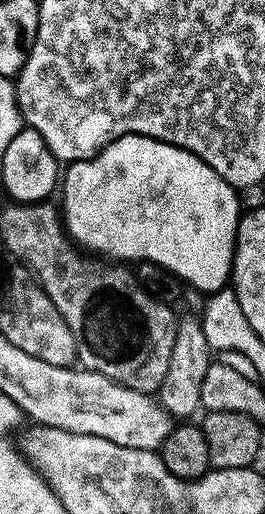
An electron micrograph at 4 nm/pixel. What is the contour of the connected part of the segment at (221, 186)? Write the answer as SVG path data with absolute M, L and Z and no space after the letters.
M122 135L101 148L92 159L66 164L61 175L61 195L62 191L64 228L72 244L78 245L84 252L111 261L126 261L131 265L155 263L188 288L196 287L202 293L221 291L228 286L241 208L235 196L238 195L236 188L205 165L201 157L148 135Z

